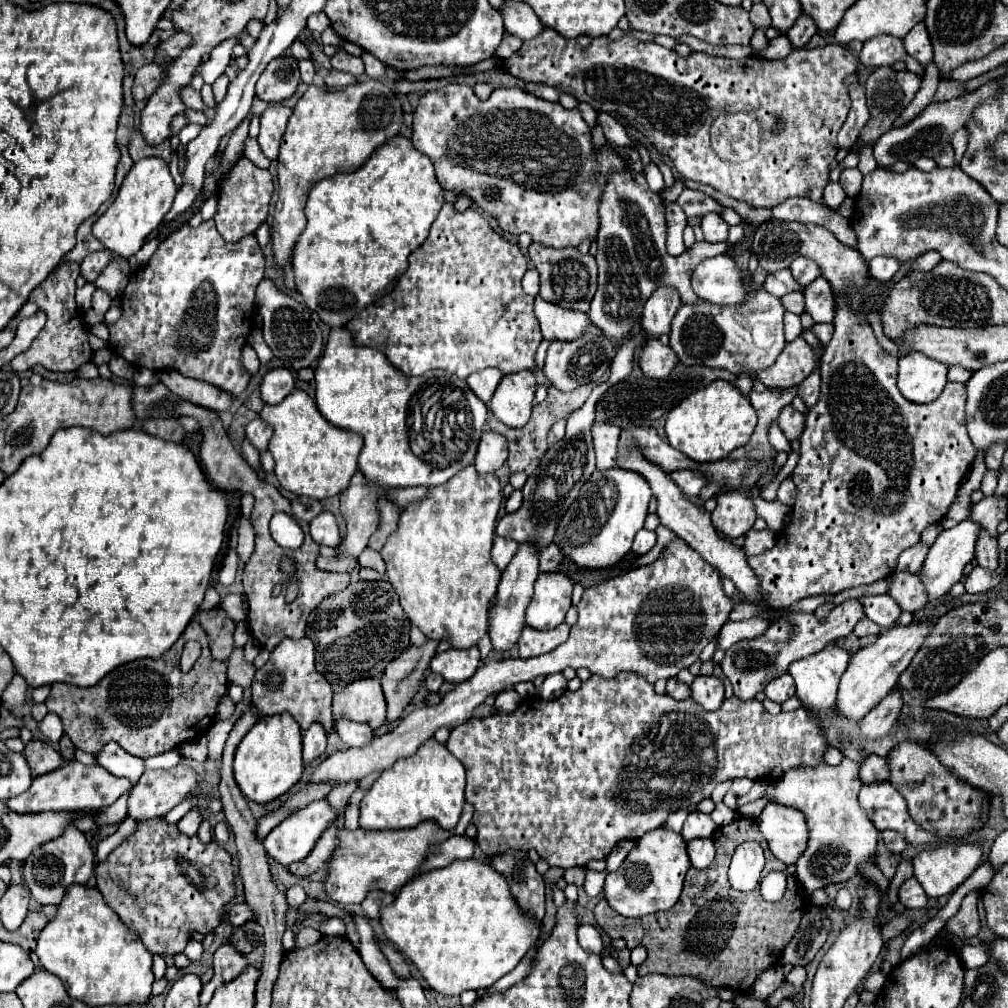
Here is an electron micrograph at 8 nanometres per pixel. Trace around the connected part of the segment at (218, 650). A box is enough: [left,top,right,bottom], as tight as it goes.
[196,607,234,661]

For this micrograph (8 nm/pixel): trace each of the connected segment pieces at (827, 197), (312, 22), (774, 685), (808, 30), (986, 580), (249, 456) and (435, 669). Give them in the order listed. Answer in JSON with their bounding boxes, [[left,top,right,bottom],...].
[[824,183,846,209],[308,13,330,33],[764,673,796,703],[786,13,818,49],[966,567,996,593],[242,438,260,471],[430,649,480,683]]

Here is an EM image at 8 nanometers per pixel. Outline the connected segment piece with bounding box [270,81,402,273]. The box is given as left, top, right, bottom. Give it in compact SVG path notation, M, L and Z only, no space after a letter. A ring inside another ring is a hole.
M366 81L358 85L348 85L344 89L328 89L328 87L314 87L310 85L306 93L300 97L298 105L294 107L294 113L288 121L288 129L282 137L280 145L280 155L278 155L278 201L274 207L274 219L272 219L272 257L274 265L280 273L286 271L286 265L292 265L294 259L294 249L296 243L302 235L302 229L306 227L306 217L304 217L304 207L310 189L326 177L334 177L336 173L350 173L356 171L368 157L370 153L384 145L388 139L400 133L402 127L402 109L398 99L394 97L394 91L386 87L380 81Z

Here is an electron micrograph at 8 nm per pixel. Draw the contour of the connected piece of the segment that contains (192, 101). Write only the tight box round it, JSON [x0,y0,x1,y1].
[180,85,206,111]

